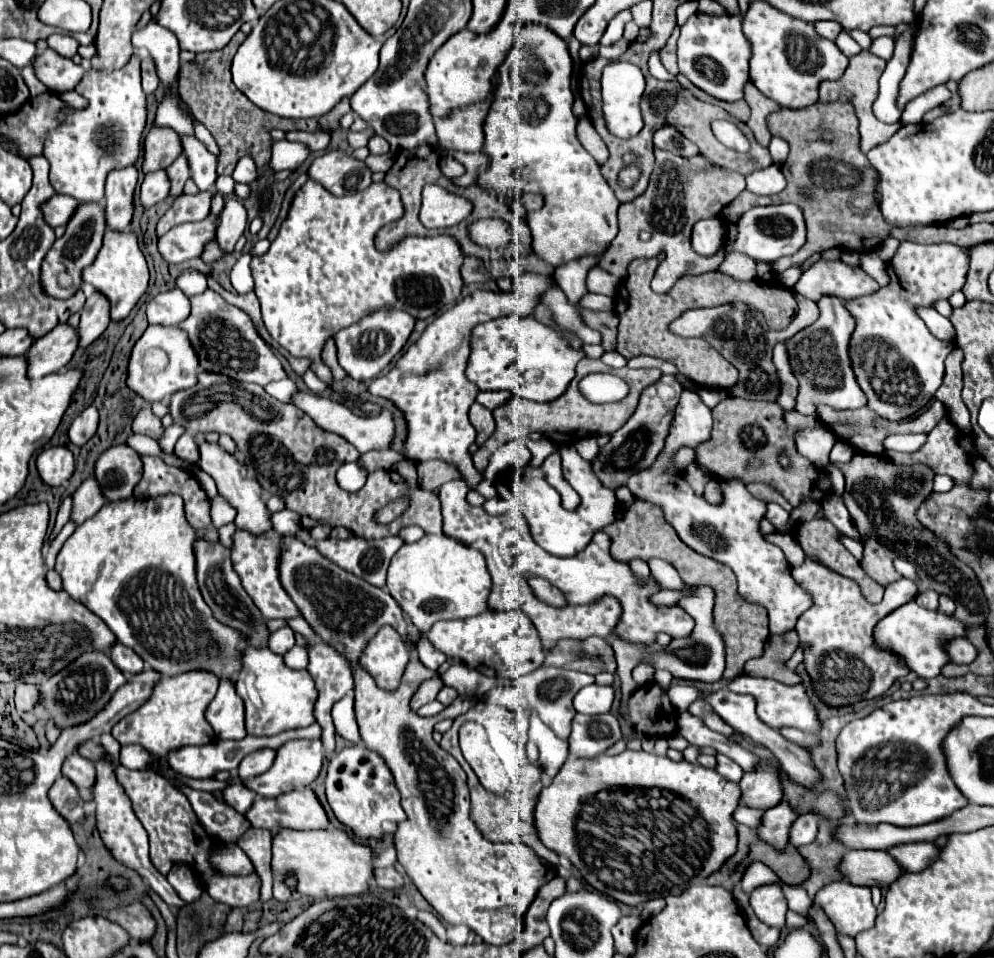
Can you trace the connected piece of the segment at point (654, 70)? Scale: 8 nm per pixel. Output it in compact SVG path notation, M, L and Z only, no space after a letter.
M654 52L652 56L650 56L650 60L648 60L648 64L650 64L650 74L654 76L654 78L658 78L658 80L666 80L666 82L670 82L670 80L676 80L676 76L672 76L662 64L660 64L660 58L658 58L658 52Z

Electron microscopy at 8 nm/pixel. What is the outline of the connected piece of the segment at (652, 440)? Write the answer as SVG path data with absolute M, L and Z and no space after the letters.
M662 376L658 382L650 384L642 394L636 412L630 416L630 420L612 434L610 442L600 448L600 454L592 460L592 470L600 478L600 482L612 490L626 484L628 478L644 468L650 468L658 454L664 448L664 438L668 434L668 426L674 416L674 408L678 404L682 388L674 380L674 376Z

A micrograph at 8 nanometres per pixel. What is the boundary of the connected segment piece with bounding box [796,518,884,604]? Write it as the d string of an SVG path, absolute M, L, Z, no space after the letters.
M818 518L818 520L810 520L810 522L800 522L796 526L796 540L800 542L802 550L810 558L814 558L818 564L826 566L828 570L838 572L840 576L848 576L848 578L855 580L859 584L862 594L868 598L868 602L878 604L883 599L883 586L877 584L864 573L858 560L842 545L840 541L842 535L836 526L830 524L826 518Z

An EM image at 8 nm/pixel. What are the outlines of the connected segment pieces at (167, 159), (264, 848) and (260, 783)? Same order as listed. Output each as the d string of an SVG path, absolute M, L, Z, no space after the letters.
M152 128L144 140L142 172L150 174L168 168L182 154L178 134L166 128Z
M250 828L238 838L238 846L252 860L256 874L262 878L260 902L272 900L272 874L270 874L270 842L272 834L262 828Z
M292 740L276 750L274 764L270 770L266 770L266 774L258 774L254 778L244 780L244 786L252 790L258 798L278 798L280 794L304 788L310 782L314 782L316 776L320 774L320 762L322 762L322 742L320 740Z

